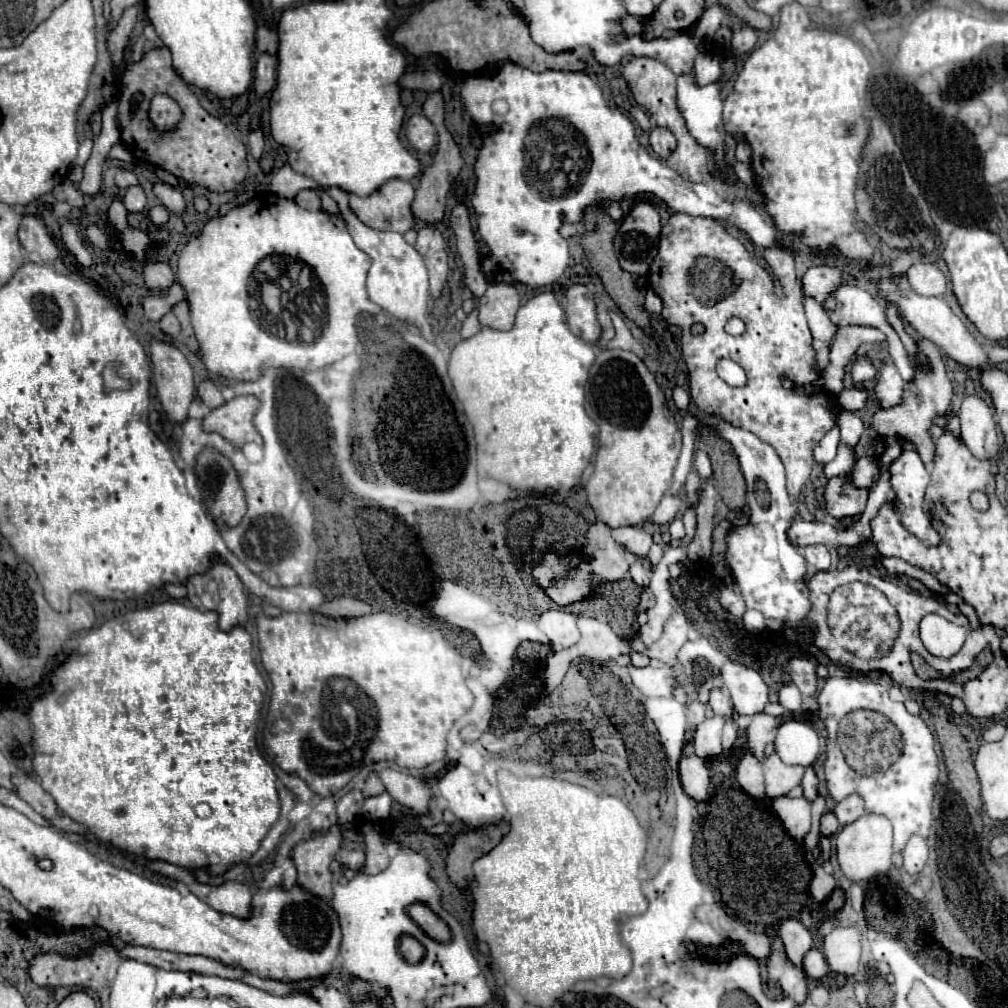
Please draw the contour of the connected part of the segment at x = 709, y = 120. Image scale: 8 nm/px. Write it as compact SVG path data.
M679 76L677 78L677 104L679 104L679 110L683 112L683 118L687 120L687 128L689 132L697 138L697 142L701 142L701 146L709 148L711 152L715 152L715 164L721 166L721 160L725 156L725 142L723 142L723 134L719 132L719 126L721 126L721 110L723 110L723 100L719 96L719 90L721 90L723 82L717 80L709 86L697 86L693 82L691 76Z

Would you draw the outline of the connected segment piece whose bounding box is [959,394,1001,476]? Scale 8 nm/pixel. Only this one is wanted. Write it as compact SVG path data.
M965 394L965 400L959 410L961 420L961 438L979 460L991 462L991 474L995 476L999 470L999 436L993 422L993 412L989 404L985 404L979 396Z

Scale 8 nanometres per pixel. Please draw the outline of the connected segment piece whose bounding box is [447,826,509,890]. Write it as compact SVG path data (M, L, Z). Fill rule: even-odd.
M497 826L497 830L475 830L455 838L447 856L447 874L459 890L467 890L473 882L473 862L491 852L507 832L509 826Z

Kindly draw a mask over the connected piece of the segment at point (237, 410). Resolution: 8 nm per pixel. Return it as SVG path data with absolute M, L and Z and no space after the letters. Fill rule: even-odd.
M235 396L223 406L211 410L203 418L203 428L207 432L217 432L223 438L229 438L235 446L247 442L261 444L261 436L253 424L253 416L259 410L259 400L255 396Z

